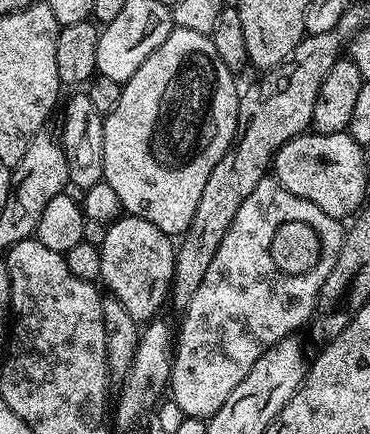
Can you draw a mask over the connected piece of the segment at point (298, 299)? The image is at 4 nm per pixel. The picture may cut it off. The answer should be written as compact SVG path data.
M266 178L251 190L247 202L235 213L235 222L223 234L223 242L219 242L219 250L215 250L199 290L183 308L185 317L175 336L173 374L168 387L182 417L214 416L262 354L312 321L317 295L323 282L327 282L327 274L331 274L331 266L335 266L335 258L339 258L343 241L342 221L323 214L315 202L291 194L279 181Z

